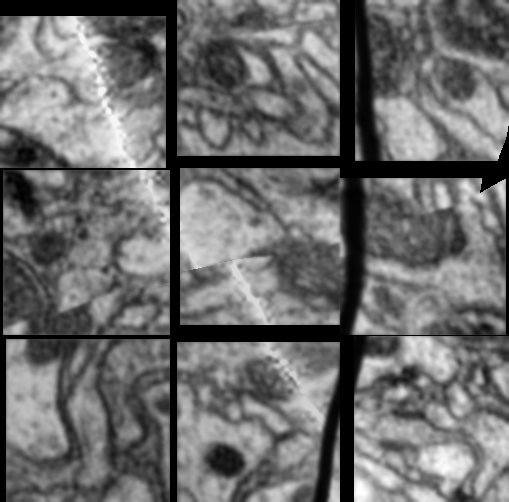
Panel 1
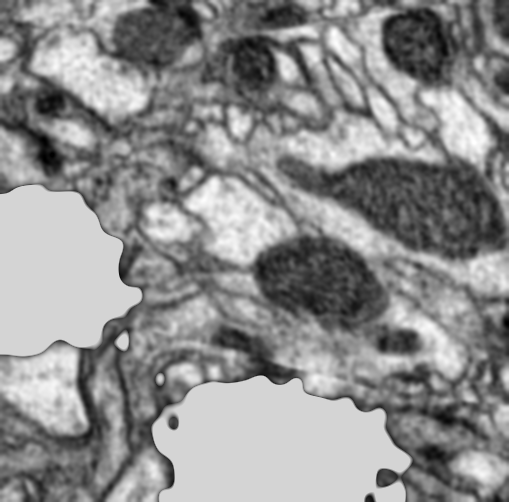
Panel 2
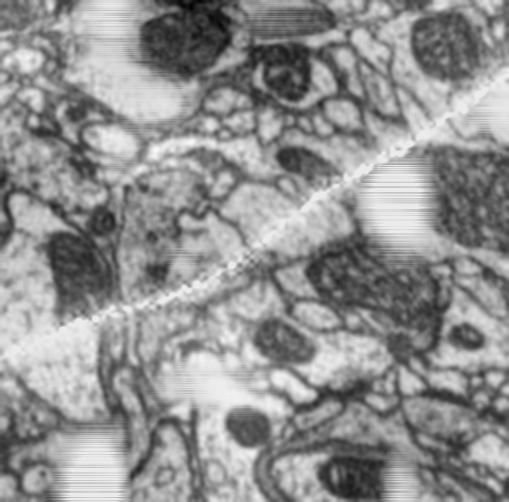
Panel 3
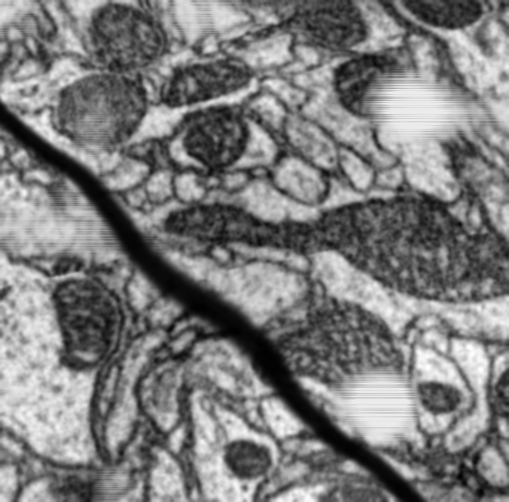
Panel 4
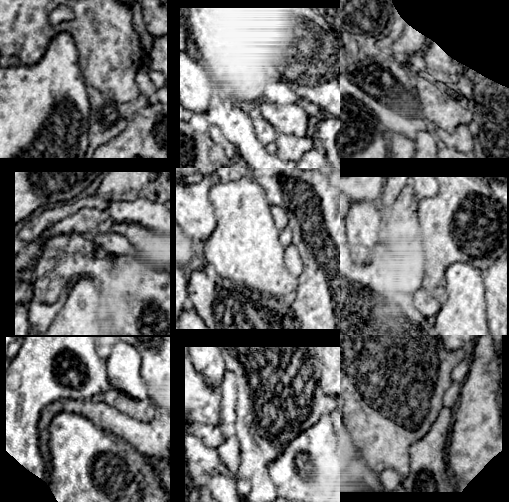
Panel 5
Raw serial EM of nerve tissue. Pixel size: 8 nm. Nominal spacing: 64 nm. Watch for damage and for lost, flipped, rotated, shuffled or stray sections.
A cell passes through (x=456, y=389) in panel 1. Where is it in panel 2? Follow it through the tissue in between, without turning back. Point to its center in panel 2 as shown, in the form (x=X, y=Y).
(x=503, y=414)

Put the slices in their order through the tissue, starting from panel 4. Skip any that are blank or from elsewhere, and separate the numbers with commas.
4, 5, 3, 2, 1

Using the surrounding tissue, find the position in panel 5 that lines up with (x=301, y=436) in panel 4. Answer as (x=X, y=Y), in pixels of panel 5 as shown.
(x=124, y=393)

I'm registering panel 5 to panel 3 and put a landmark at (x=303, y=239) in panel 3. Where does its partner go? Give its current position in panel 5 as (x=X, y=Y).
(x=234, y=260)

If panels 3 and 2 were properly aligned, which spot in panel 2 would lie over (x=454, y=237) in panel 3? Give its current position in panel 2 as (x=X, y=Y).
(x=402, y=244)

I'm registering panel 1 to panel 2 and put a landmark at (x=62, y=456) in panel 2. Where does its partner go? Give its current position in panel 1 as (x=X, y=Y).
(x=41, y=477)

